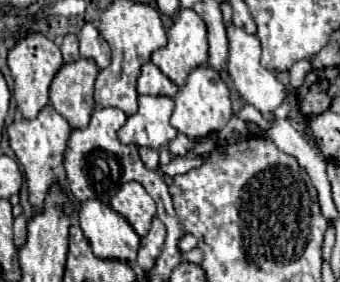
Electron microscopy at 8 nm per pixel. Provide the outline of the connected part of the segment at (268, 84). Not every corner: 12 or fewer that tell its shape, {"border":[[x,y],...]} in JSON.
{"border":[[227,26],[229,84],[271,116],[285,88],[257,36]]}

